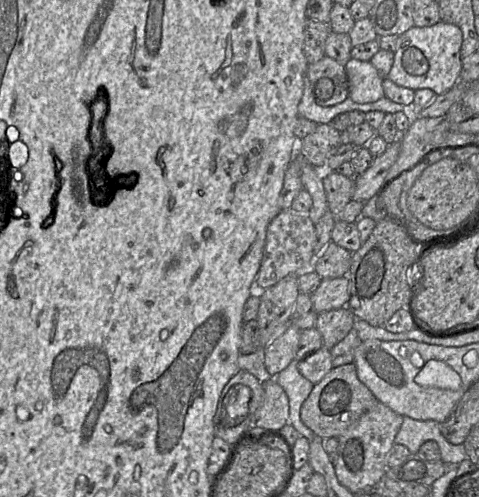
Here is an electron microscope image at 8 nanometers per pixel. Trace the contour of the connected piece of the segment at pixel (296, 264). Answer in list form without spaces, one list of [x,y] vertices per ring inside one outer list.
[[[282,209],[267,228],[263,258],[255,278],[255,290],[263,291],[288,275],[299,275],[301,272],[311,269],[315,260],[315,243],[316,228],[309,213]]]

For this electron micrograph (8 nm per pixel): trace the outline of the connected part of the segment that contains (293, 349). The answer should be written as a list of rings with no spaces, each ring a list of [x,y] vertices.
[[[290,323],[263,348],[264,365],[271,376],[284,370],[296,358],[300,333],[301,330]]]

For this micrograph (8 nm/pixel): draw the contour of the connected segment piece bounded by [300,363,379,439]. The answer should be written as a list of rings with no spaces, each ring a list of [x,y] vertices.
[[[354,363],[333,367],[314,387],[301,407],[301,420],[322,439],[338,438],[379,401],[359,380]]]

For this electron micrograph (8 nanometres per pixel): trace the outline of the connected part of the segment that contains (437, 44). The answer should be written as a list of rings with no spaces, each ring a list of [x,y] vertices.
[[[443,21],[427,27],[414,25],[398,37],[398,48],[394,53],[394,62],[387,78],[401,87],[414,91],[430,89],[436,95],[441,95],[460,81],[461,45],[462,31],[456,25]]]

